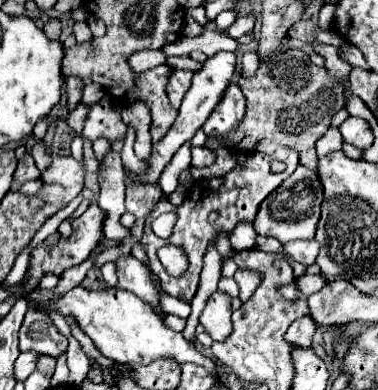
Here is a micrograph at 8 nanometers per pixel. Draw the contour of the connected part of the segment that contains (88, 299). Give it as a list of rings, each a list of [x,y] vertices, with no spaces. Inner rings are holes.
[[[74,287],[72,291],[66,291],[64,295],[50,299],[46,303],[40,301],[28,301],[30,307],[46,311],[46,313],[60,313],[62,317],[74,317],[78,327],[92,339],[94,347],[108,359],[116,363],[140,363],[148,365],[158,357],[170,357],[178,363],[196,363],[206,367],[210,373],[216,373],[216,367],[212,359],[206,359],[200,355],[184,337],[182,333],[176,333],[168,329],[162,319],[152,311],[152,307],[144,301],[140,301],[134,293],[122,291],[122,289],[110,289],[110,291],[86,291],[84,287]]]

